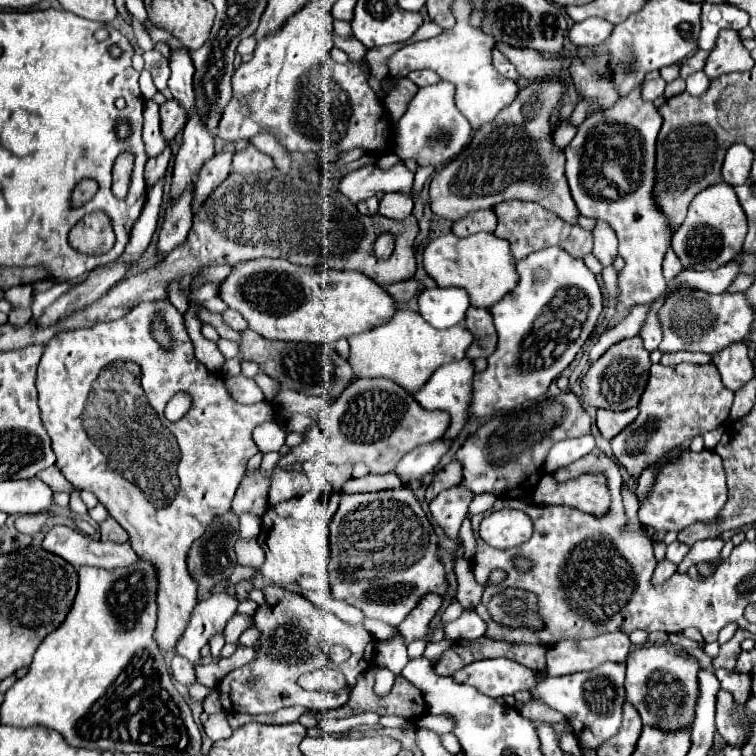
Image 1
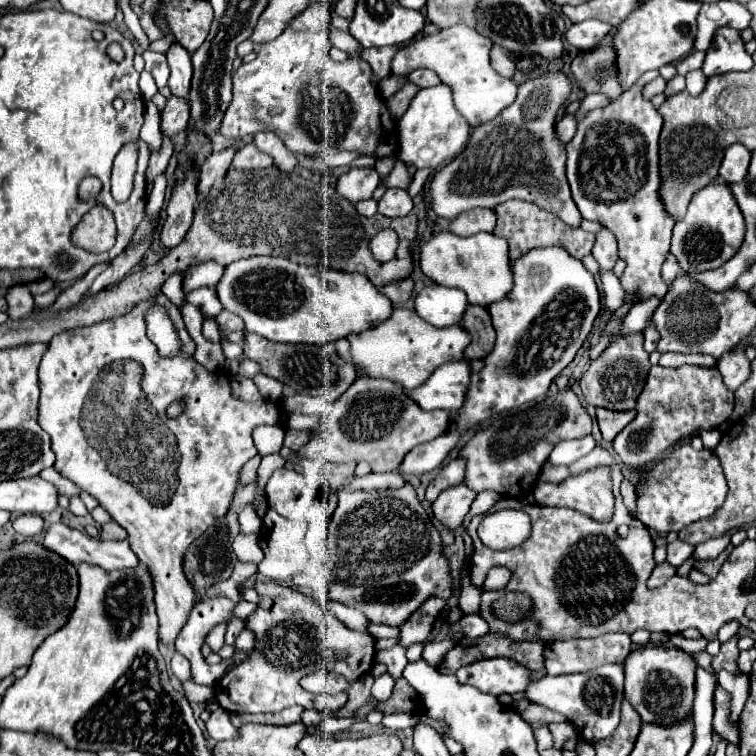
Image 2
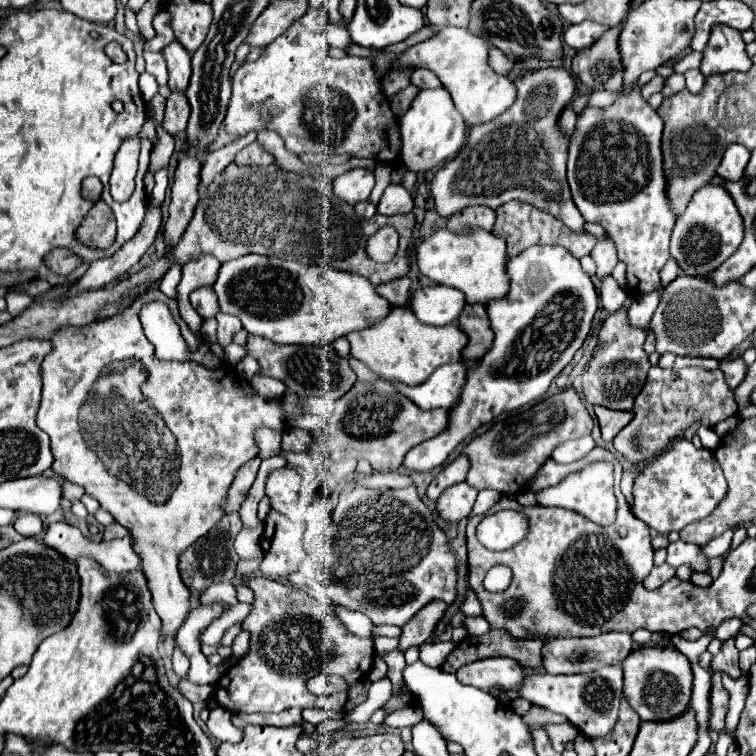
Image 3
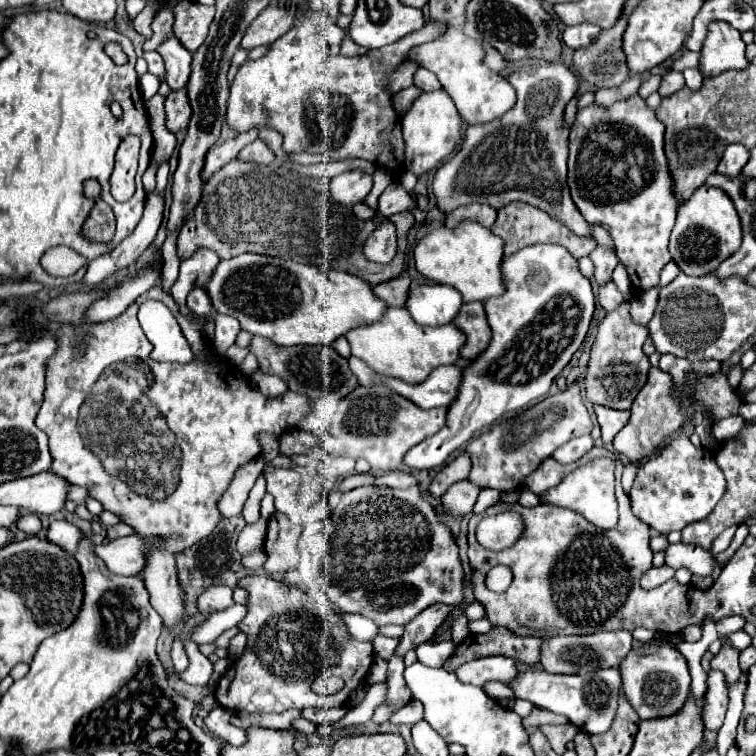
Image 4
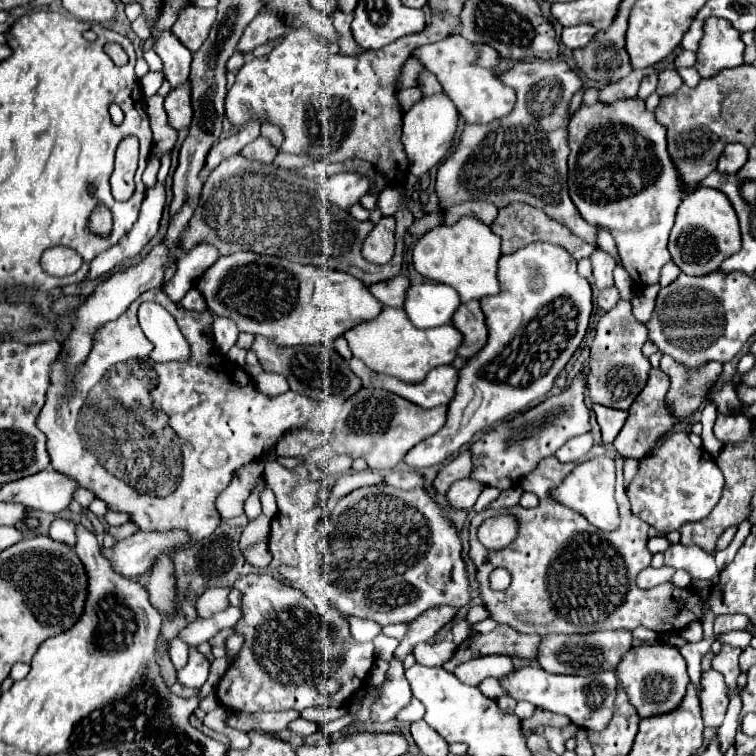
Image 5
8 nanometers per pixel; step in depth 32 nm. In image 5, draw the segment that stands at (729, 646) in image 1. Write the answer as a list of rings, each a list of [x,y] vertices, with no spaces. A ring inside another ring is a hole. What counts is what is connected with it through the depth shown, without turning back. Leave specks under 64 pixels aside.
[[[724,644],[720,654],[716,654],[714,660],[712,660],[712,668],[724,674],[728,690],[736,688],[736,678],[741,674],[741,669],[738,668],[738,656],[741,652],[742,650],[738,650],[738,648],[732,648],[732,646]]]

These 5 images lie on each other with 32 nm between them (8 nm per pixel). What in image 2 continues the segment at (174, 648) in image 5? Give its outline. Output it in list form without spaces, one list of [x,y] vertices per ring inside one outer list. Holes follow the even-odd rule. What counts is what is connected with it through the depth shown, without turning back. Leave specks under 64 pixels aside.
[[[174,652],[174,656],[172,656],[172,672],[174,672],[174,676],[176,676],[180,682],[192,680],[190,662],[188,662],[184,656],[180,656],[178,652]]]

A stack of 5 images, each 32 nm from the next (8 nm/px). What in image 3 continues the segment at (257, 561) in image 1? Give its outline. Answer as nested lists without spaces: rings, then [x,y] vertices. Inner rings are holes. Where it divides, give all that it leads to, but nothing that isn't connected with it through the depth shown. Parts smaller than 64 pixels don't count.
[[[260,524],[256,530],[242,530],[234,540],[234,550],[240,558],[260,558],[260,536],[264,532],[264,524]]]

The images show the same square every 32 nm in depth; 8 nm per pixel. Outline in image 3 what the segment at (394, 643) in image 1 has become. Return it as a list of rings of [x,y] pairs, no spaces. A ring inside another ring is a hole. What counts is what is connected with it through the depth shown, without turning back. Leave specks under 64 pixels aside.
[[[394,648],[394,650],[386,652],[386,654],[380,654],[380,658],[386,662],[386,666],[388,666],[388,678],[394,684],[394,694],[398,694],[400,692],[400,684],[402,684],[402,670],[406,666],[404,652],[400,648]]]

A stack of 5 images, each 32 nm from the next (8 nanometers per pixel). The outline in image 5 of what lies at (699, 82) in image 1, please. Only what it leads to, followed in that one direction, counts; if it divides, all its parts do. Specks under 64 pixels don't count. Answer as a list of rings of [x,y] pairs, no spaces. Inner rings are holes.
[[[680,68],[678,72],[680,72],[680,76],[684,78],[684,84],[686,84],[686,86],[690,86],[690,88],[698,86],[698,82],[700,82],[700,74],[696,72],[696,68]]]

